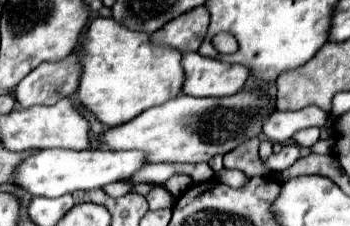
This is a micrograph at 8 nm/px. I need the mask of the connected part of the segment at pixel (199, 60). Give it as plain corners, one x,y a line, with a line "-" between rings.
199,53
183,55
185,85
183,93
191,97
227,97
243,89
249,71
243,65
219,63

